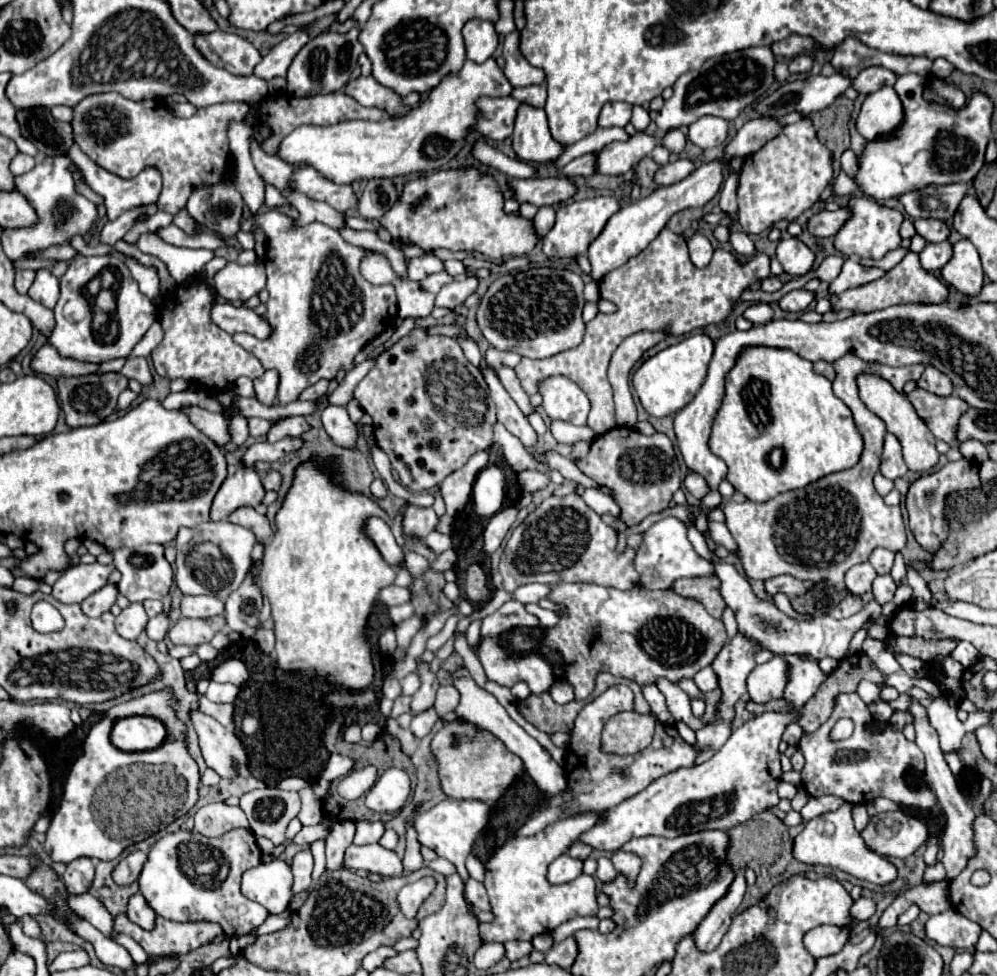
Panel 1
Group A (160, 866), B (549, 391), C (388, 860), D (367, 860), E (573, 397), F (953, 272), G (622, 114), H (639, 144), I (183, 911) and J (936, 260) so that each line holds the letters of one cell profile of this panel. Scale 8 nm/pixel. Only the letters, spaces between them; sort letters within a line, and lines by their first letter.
A I
B E
C D
F
G
H
J

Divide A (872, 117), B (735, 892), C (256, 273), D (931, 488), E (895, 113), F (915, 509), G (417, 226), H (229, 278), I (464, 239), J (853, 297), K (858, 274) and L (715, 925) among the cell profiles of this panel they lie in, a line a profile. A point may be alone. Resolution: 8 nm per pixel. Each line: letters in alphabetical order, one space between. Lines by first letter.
A E
B L
C H
D F
G I
J
K

